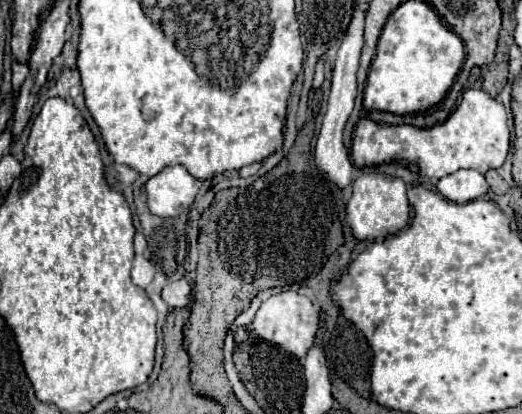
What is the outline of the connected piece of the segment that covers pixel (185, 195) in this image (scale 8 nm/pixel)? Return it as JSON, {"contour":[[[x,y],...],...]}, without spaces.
{"contour":[[[168,166],[144,184],[148,208],[152,214],[168,218],[178,216],[192,206],[198,196],[198,180],[184,166]]]}

